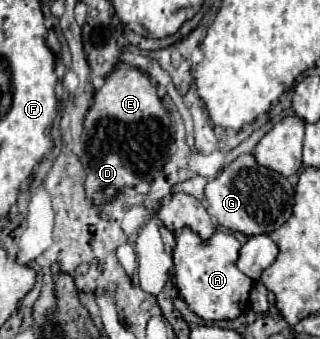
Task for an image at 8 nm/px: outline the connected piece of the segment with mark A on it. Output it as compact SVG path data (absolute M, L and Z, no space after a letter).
M182 229L176 235L176 247L172 253L174 281L180 297L204 321L236 319L248 309L248 295L254 287L254 281L236 267L240 247L242 245L234 235L222 231L216 231L208 241L202 241L190 229Z

